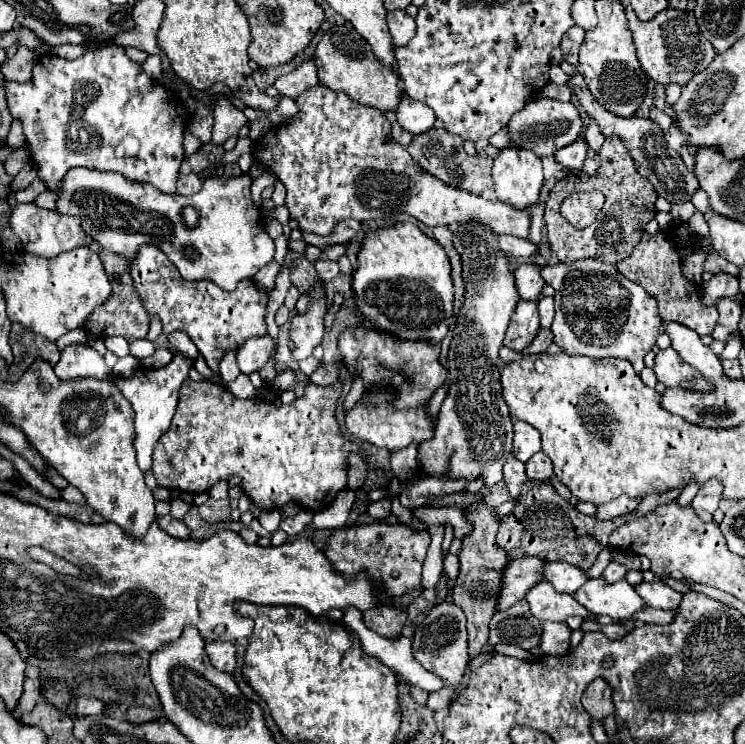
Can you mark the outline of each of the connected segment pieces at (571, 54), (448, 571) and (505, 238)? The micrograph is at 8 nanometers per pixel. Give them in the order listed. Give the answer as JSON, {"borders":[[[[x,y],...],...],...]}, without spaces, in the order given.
{"borders":[[[[571,27],[563,39],[561,39],[561,53],[563,53],[563,59],[571,65],[577,65],[577,57],[579,57],[579,47],[585,39],[585,31],[579,29],[579,27]]],[[[447,553],[443,557],[443,571],[445,571],[445,575],[449,579],[455,579],[457,577],[457,571],[459,571],[459,563],[457,561],[459,561],[457,555],[451,555],[451,553]]],[[[501,235],[499,237],[499,249],[507,255],[507,257],[531,257],[537,253],[537,247],[527,241],[527,239],[519,239],[519,237],[511,237],[511,235]]]]}

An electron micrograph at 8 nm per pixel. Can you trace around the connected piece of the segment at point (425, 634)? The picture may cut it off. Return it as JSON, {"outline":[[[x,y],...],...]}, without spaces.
{"outline":[[[449,601],[435,605],[421,625],[417,625],[413,635],[413,657],[421,663],[427,671],[441,677],[443,685],[459,685],[463,675],[469,667],[469,653],[467,653],[467,629],[465,629],[465,613]]]}

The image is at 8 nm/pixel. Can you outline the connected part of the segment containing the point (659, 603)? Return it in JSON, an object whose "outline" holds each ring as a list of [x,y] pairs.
{"outline":[[[643,581],[635,589],[647,601],[647,605],[655,607],[655,609],[675,609],[675,607],[679,607],[679,603],[683,599],[683,593],[671,589],[669,585],[661,583],[661,581],[651,581],[651,583]]]}

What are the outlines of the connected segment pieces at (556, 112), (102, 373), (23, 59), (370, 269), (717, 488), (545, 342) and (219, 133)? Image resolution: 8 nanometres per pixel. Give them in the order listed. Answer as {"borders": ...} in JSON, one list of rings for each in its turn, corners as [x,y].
{"borders":[[[[545,97],[527,103],[507,123],[511,145],[529,149],[541,159],[553,155],[563,145],[571,145],[573,141],[577,141],[581,137],[581,129],[583,129],[583,121],[581,121],[579,111],[573,107],[573,103],[563,103],[563,101],[545,99]]],[[[69,345],[61,351],[61,359],[55,365],[55,375],[63,381],[73,379],[111,379],[111,369],[103,357],[89,345]]],[[[21,47],[21,49],[17,51],[17,55],[15,55],[13,59],[9,59],[9,61],[1,67],[1,71],[3,71],[3,75],[5,75],[7,81],[27,83],[27,81],[31,79],[31,69],[33,69],[35,61],[37,61],[37,55],[35,55],[31,49]]],[[[411,223],[367,233],[357,253],[353,293],[361,313],[377,327],[401,339],[427,339],[441,343],[453,323],[455,287],[445,249]]],[[[707,481],[707,485],[701,485],[701,489],[697,491],[697,495],[691,501],[691,507],[695,511],[707,511],[707,513],[715,513],[717,503],[721,501],[721,489],[723,485],[719,485],[719,481]]],[[[539,329],[537,337],[531,341],[531,345],[523,353],[539,353],[545,351],[553,343],[553,333],[549,329]]],[[[223,93],[215,95],[213,119],[215,119],[215,125],[213,125],[211,143],[215,145],[223,145],[229,137],[237,137],[239,129],[247,123],[247,117],[243,115],[243,111],[231,105],[231,101]]]]}

